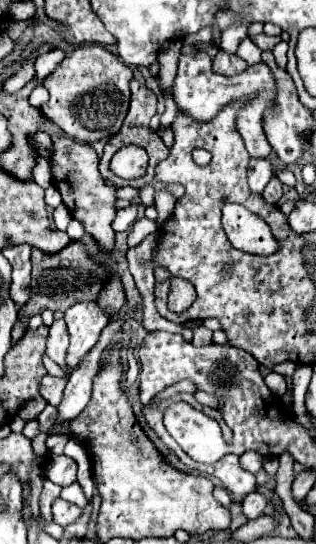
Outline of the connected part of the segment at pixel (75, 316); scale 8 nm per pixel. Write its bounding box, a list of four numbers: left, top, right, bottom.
[64,302,108,370]

